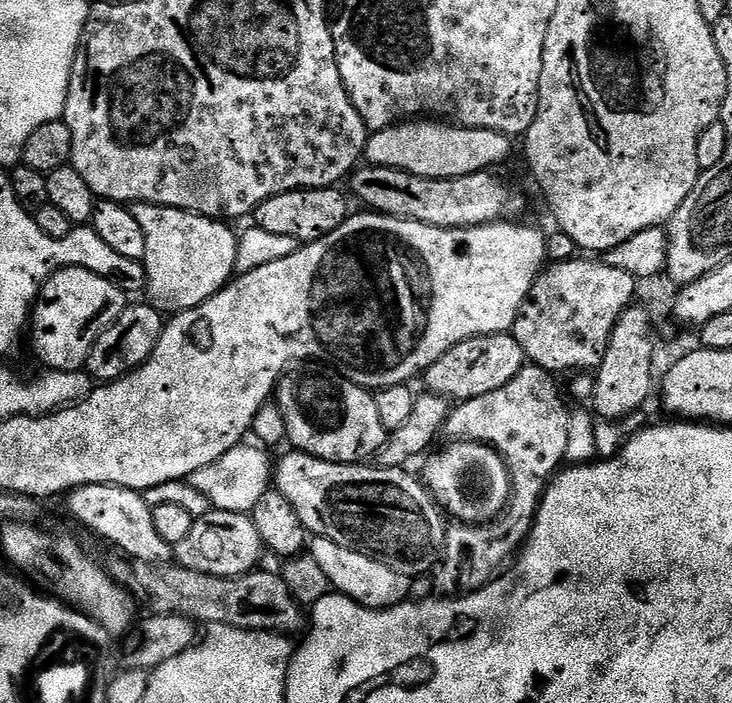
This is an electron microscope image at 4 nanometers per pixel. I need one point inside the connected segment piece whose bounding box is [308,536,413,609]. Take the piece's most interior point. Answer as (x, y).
(363, 579)

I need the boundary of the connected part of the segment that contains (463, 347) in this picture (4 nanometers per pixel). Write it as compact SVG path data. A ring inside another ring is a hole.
M508 332L475 336L469 340L458 342L438 362L434 362L422 373L422 381L429 393L442 396L449 402L459 402L470 398L482 398L482 394L490 394L494 390L502 390L518 370L526 366L522 346Z

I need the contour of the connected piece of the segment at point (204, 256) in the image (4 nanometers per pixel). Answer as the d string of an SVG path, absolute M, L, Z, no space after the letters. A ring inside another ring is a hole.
M133 204L131 209L138 226L142 226L143 236L146 237L146 254L142 263L146 296L152 307L160 309L164 314L185 312L221 292L228 285L229 280L233 279L236 272L238 236L235 231L232 233L228 229L231 227L225 221L211 220L209 216L200 216L196 212L157 204Z

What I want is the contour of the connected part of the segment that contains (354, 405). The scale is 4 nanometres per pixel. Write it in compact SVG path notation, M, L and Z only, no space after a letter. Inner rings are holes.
M316 372L309 380L293 374L280 377L274 403L286 420L287 443L297 452L335 464L371 461L390 435L378 418L376 397L369 389L332 372Z

